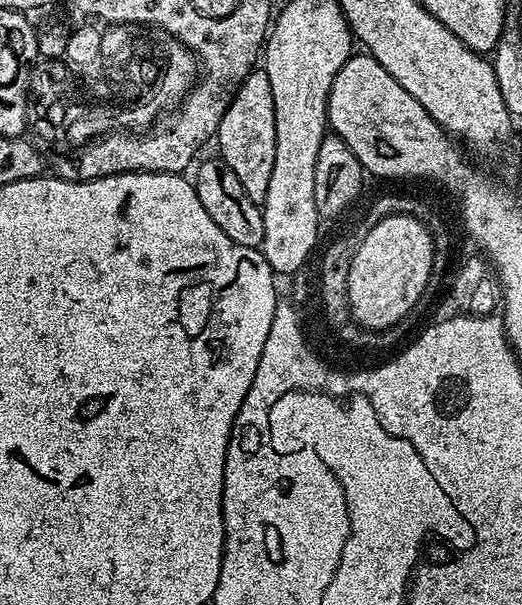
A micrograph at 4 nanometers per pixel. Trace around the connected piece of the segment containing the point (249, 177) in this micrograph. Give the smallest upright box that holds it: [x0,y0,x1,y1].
[215,67,275,203]

